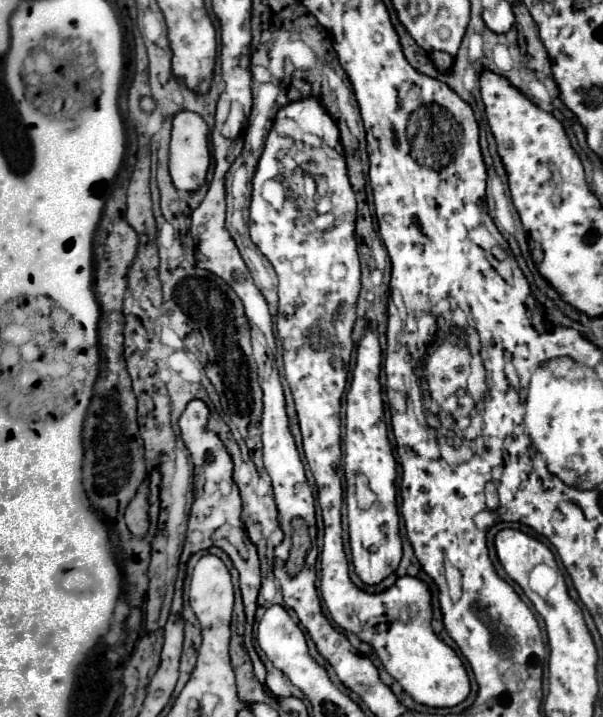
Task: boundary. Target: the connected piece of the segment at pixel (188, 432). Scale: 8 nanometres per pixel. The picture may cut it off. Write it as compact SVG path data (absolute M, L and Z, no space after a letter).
M195 399L189 401L187 409L179 417L179 427L181 427L181 437L185 441L185 447L191 453L193 465L195 465L194 501L189 513L189 529L187 529L187 539L185 547L181 553L181 571L187 559L203 549L209 549L215 541L212 540L213 534L225 524L233 527L243 527L241 521L242 501L237 491L237 485L233 483L233 463L231 457L221 443L221 439L207 429L207 417L209 409L203 401Z

